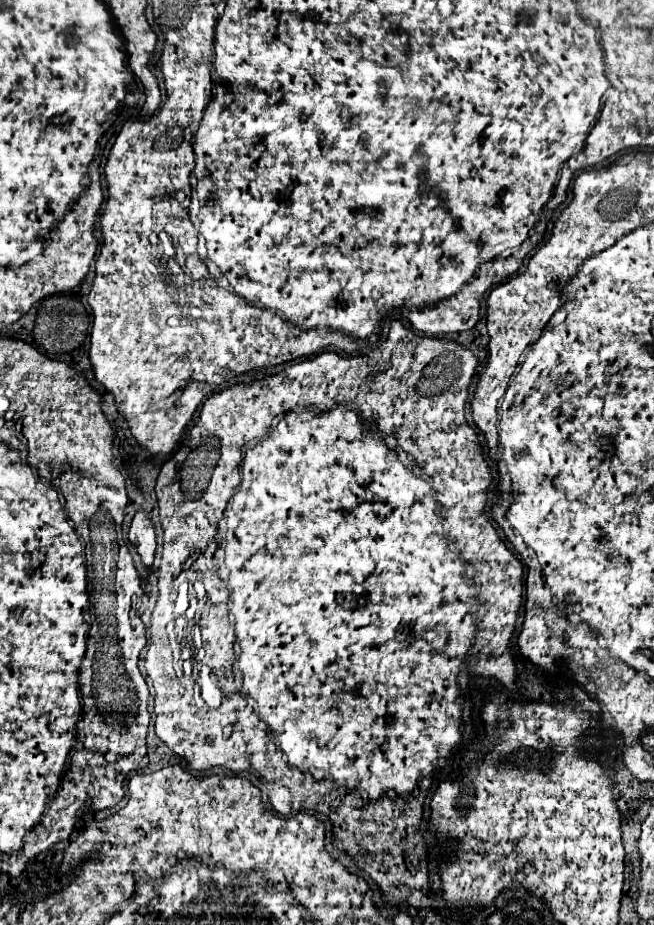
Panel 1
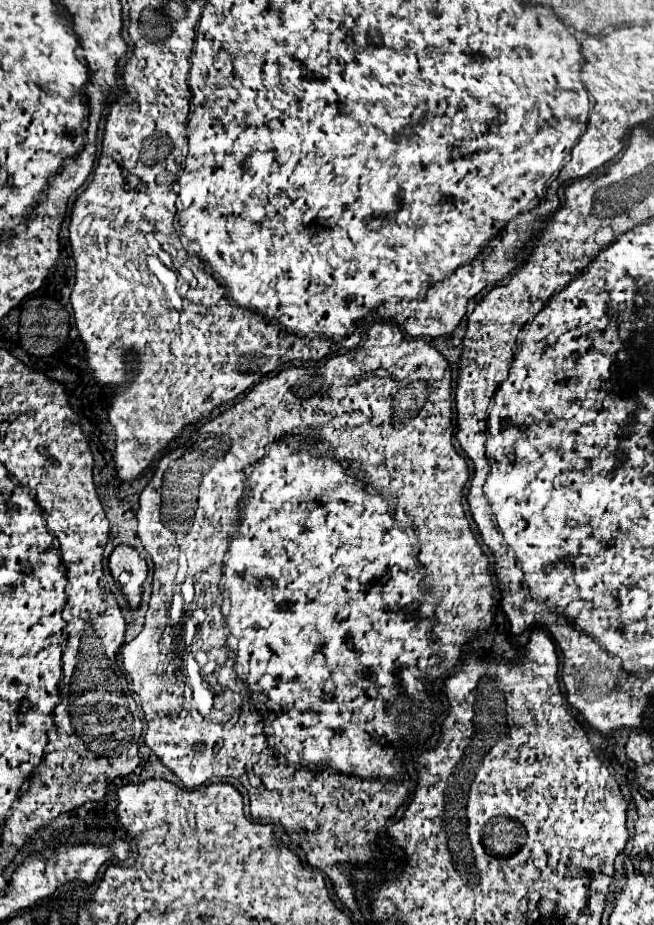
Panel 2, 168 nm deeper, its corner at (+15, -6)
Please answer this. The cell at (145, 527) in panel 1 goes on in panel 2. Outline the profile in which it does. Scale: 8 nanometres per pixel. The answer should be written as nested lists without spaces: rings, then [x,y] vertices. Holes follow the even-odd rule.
[[[117,545],[109,557],[111,575],[121,583],[131,607],[139,607],[141,585],[147,577],[147,563],[129,545]]]

